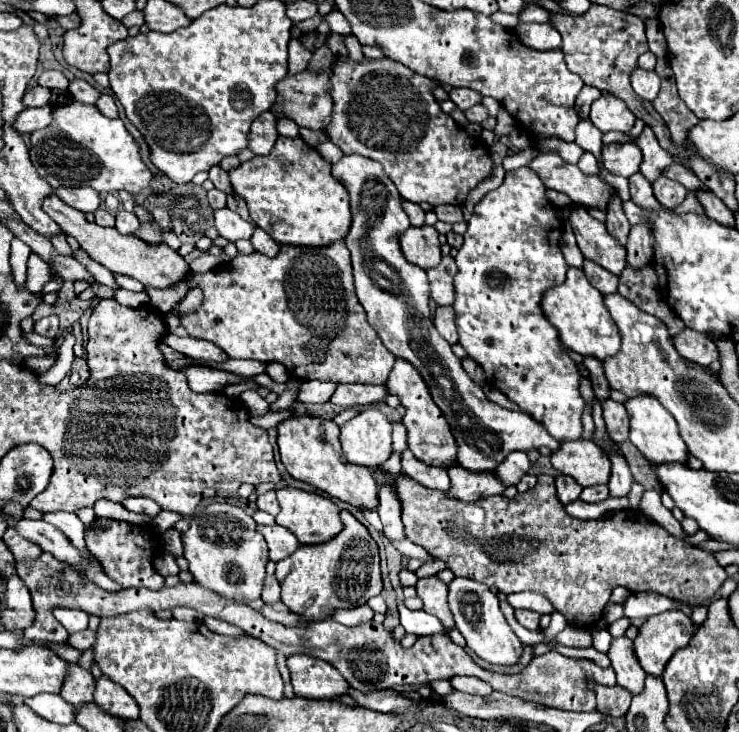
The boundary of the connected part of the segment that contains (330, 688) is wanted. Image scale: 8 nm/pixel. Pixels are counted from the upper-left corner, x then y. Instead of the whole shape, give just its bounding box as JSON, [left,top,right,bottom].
[287,654,349,700]

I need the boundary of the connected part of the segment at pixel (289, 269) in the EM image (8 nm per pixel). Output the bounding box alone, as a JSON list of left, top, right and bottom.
[145,242,395,384]

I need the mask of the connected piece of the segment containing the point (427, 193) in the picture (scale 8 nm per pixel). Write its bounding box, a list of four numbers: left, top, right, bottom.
[327,58,491,208]

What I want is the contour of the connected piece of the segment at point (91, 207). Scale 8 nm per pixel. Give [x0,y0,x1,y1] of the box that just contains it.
[55,186,101,212]

